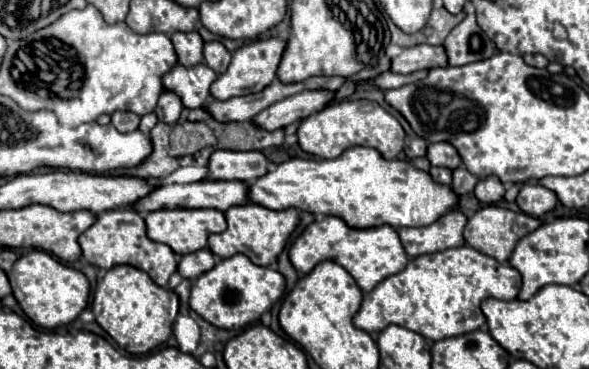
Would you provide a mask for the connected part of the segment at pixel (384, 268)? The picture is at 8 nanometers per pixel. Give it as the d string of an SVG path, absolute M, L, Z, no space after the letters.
M325 217L323 221L313 221L295 239L289 249L289 261L299 273L309 273L321 261L335 261L345 267L361 291L371 291L383 279L405 269L409 257L399 241L393 227L381 225L371 229L351 229L339 217Z

